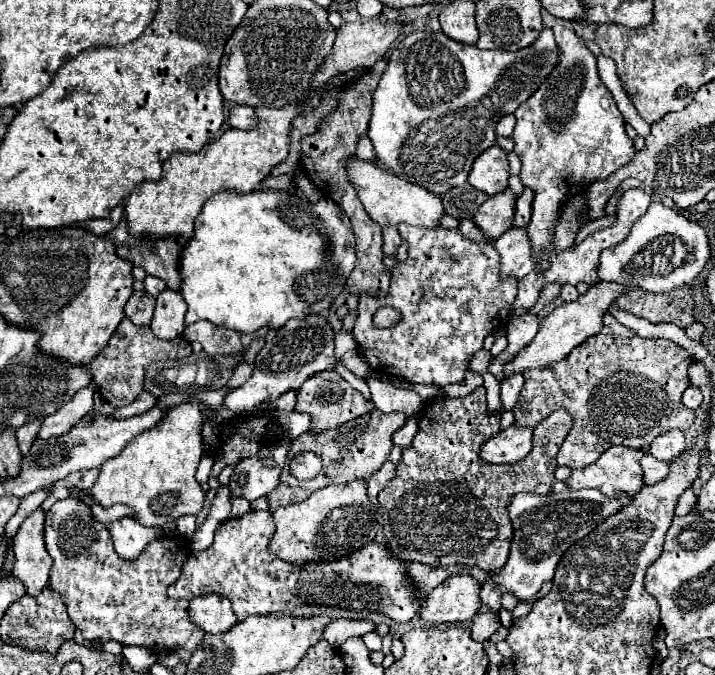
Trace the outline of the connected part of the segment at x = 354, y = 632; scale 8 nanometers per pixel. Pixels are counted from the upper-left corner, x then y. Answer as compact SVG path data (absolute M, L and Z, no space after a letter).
M338 619L338 621L332 621L324 627L324 639L330 643L330 645L336 645L340 647L346 639L350 637L362 637L366 635L368 631L372 631L372 623L370 621L350 621L350 619Z

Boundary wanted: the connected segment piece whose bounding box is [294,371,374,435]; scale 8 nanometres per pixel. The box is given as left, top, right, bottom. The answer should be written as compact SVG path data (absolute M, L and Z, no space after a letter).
M324 371L324 373L316 373L316 377L310 377L296 393L296 407L294 407L296 413L308 413L312 417L312 423L308 429L312 435L320 435L324 431L338 429L340 425L344 425L356 417L362 417L364 413L370 413L372 409L374 409L374 403L364 399L364 395L360 391L352 389L334 371Z

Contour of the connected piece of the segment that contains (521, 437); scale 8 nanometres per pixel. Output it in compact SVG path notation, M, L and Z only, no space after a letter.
M510 425L506 431L500 431L496 437L488 439L480 447L480 459L494 465L514 463L524 459L532 451L532 429L520 429Z

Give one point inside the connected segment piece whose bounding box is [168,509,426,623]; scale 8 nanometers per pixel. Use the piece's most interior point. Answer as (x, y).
(239, 565)

